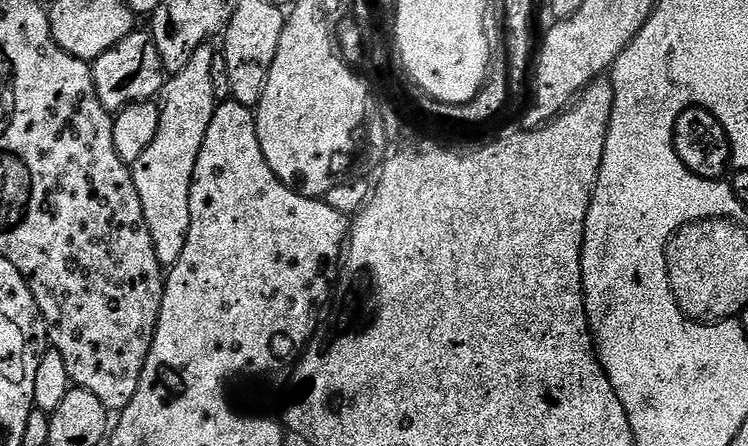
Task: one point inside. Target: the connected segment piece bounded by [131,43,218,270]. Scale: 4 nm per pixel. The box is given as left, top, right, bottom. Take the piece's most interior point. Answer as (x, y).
(163, 176)

